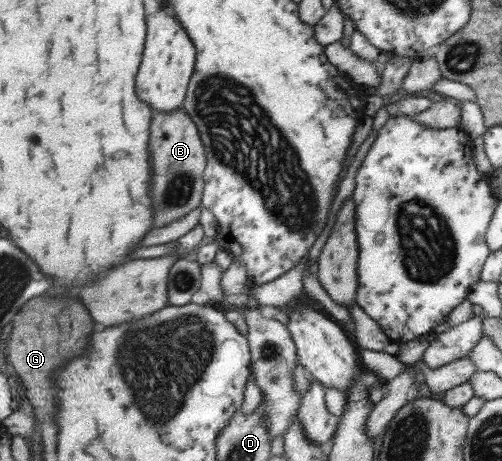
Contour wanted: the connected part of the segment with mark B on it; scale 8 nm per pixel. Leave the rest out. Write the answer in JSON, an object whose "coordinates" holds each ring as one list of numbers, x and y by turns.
{"coordinates":[[179,107,171,112,154,112,153,121,155,123,151,125,151,151,155,153,155,161,151,163,153,181,149,194,155,201,155,227,161,227,202,206,208,165,199,129,185,109]]}

